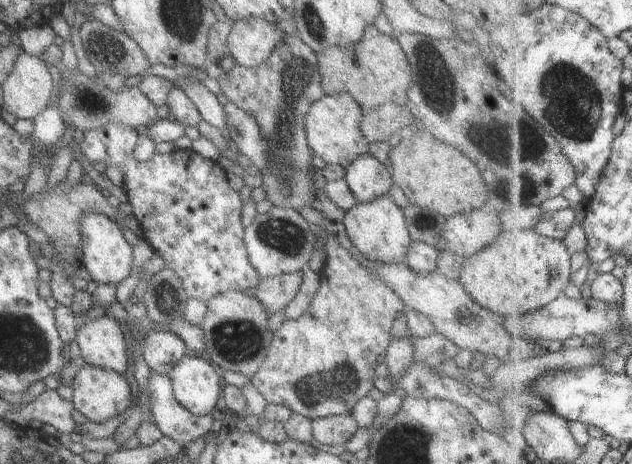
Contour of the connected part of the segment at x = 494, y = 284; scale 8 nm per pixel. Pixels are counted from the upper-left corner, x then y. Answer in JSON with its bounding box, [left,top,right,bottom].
[458,228,573,316]

